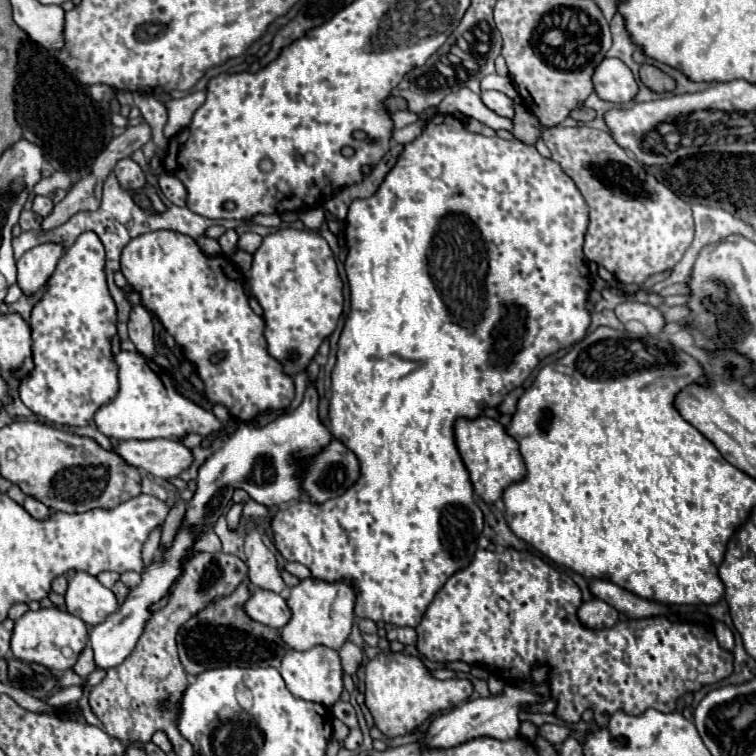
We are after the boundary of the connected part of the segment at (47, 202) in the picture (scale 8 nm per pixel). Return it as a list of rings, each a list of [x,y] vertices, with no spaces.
[[[35,197],[33,201],[33,211],[41,217],[47,217],[53,211],[53,201],[51,197]]]

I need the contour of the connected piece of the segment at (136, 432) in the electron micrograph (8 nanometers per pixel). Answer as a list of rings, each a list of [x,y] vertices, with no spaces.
[[[121,351],[115,357],[115,363],[119,367],[117,371],[119,391],[115,399],[101,405],[101,409],[97,409],[93,417],[97,429],[103,435],[111,437],[113,441],[127,441],[127,439],[147,441],[159,437],[181,441],[189,433],[197,433],[205,437],[223,427],[213,413],[201,409],[193,401],[179,395],[177,389],[173,387],[169,373],[163,371],[159,365],[151,363],[151,359],[143,357],[141,353]]]

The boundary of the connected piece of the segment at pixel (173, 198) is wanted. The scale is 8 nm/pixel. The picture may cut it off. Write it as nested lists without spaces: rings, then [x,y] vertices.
[[[161,173],[161,175],[159,175],[159,187],[161,187],[163,195],[165,195],[171,203],[175,203],[175,205],[179,205],[179,207],[185,207],[185,205],[187,205],[187,201],[185,201],[185,197],[187,197],[185,185],[183,185],[175,175]]]

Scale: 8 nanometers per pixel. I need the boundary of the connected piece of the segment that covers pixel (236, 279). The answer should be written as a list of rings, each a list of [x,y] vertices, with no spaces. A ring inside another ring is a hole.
[[[153,231],[133,239],[121,255],[121,273],[141,293],[141,301],[147,311],[153,311],[165,329],[173,335],[177,345],[183,347],[185,357],[197,367],[201,381],[205,383],[205,393],[211,403],[223,403],[233,417],[239,421],[251,421],[261,411],[283,409],[293,401],[295,385],[289,375],[283,373],[281,365],[267,353],[267,343],[263,337],[263,319],[249,307],[247,295],[243,291],[243,281],[239,271],[229,263],[227,257],[207,257],[197,243],[177,231]],[[217,351],[225,351],[225,359],[217,365],[209,357]]]

